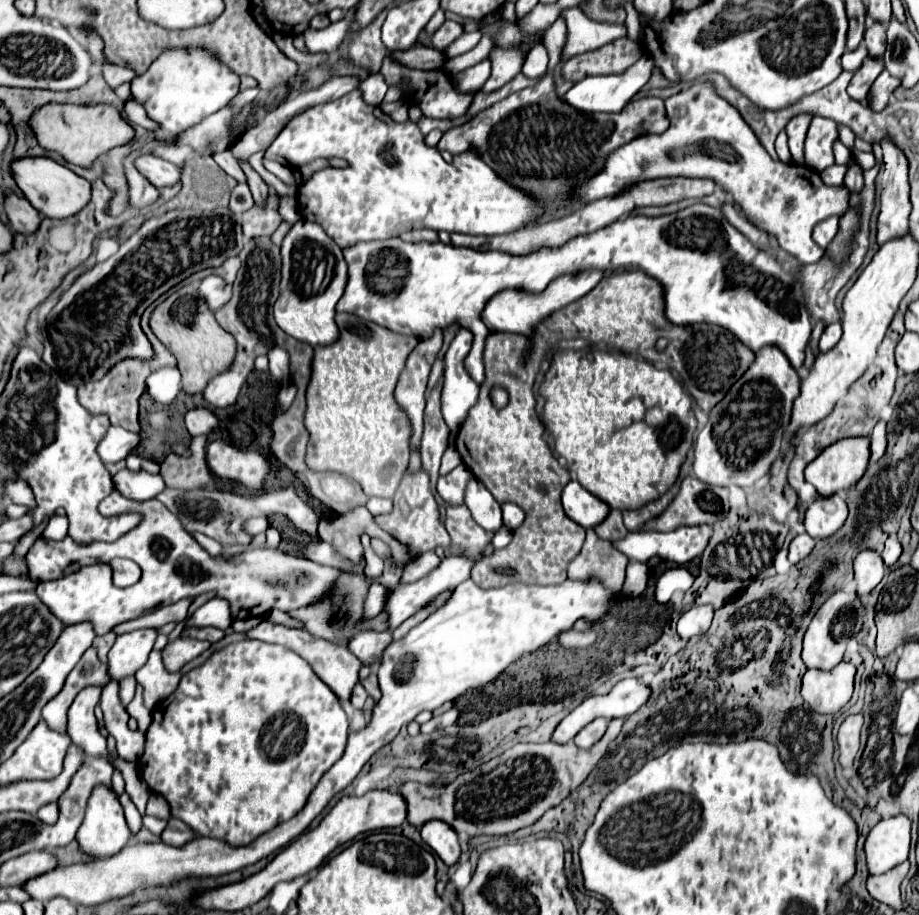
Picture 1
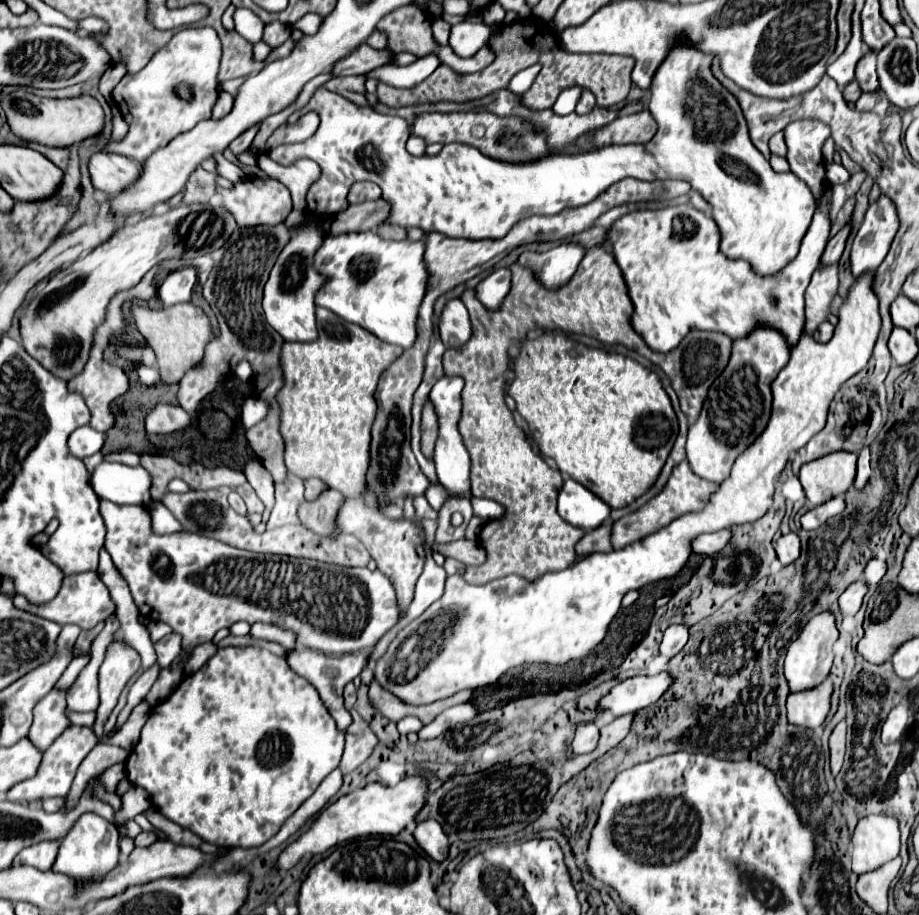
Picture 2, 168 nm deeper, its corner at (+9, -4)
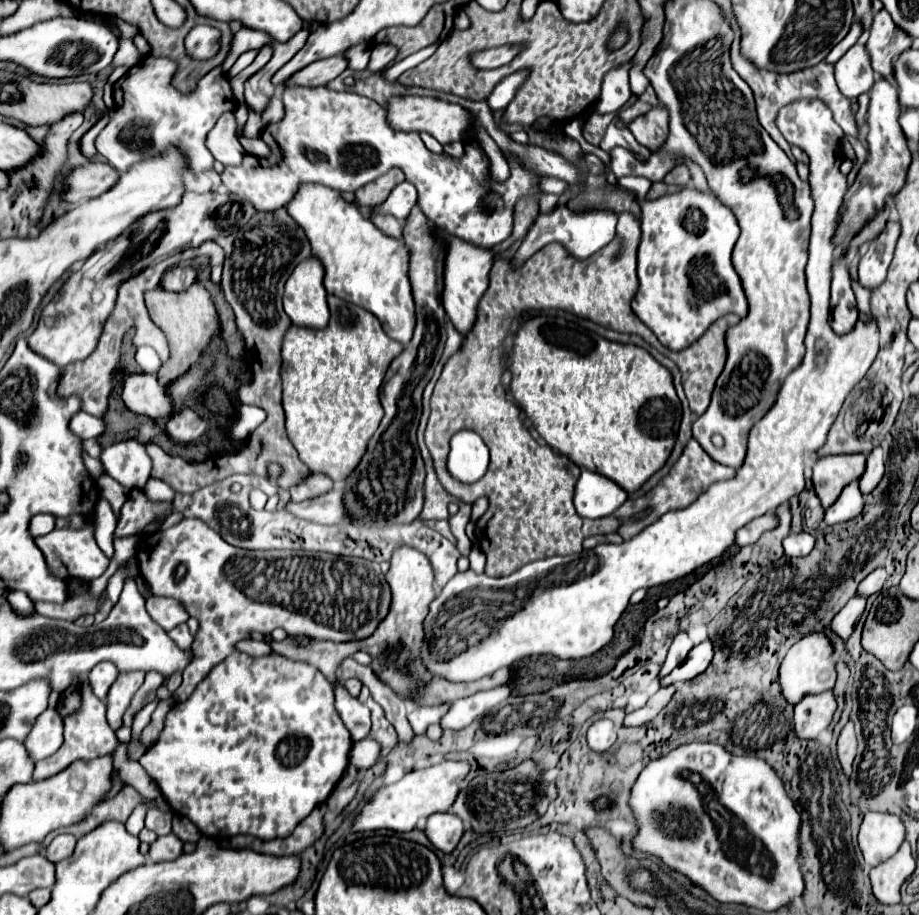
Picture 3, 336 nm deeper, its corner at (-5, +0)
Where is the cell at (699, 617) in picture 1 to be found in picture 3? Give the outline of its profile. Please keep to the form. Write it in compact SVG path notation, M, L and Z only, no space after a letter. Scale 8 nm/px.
M680 632L680 634L674 638L674 642L672 642L672 646L670 646L670 650L668 650L666 662L662 664L658 678L668 676L676 666L680 666L692 646L694 646L694 644L692 644L692 640L688 638L688 634L686 634L686 632Z

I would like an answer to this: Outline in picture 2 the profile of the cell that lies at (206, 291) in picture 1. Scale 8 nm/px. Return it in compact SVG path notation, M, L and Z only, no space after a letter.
M182 268L182 270L172 272L172 274L168 274L160 280L158 296L162 298L162 302L166 306L180 304L180 302L190 302L196 282L198 282L196 270L194 268Z

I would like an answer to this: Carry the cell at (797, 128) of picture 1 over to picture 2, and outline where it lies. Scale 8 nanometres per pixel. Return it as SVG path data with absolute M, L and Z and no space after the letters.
M776 132L772 138L770 138L770 150L778 156L786 156L786 146L784 146L784 134L782 132Z

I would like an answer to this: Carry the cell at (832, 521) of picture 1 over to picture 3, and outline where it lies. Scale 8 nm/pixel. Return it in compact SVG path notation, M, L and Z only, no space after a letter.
M850 482L850 484L844 486L838 500L826 510L824 522L826 524L846 522L850 518L856 518L862 512L862 508L864 508L864 498L858 490L858 482Z

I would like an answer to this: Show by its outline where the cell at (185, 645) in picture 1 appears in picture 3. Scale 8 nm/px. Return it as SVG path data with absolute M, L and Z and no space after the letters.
M242 640L242 642L238 642L238 650L240 652L246 652L250 656L266 656L266 654L272 654L274 652L270 648L270 644L256 642L256 640Z

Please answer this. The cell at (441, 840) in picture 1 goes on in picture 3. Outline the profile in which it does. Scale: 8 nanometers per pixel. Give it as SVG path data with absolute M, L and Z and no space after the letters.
M450 812L432 814L426 820L426 828L424 828L424 834L430 840L430 844L446 854L456 848L456 844L462 838L462 832L464 832L464 828L462 828L460 818L456 818Z

